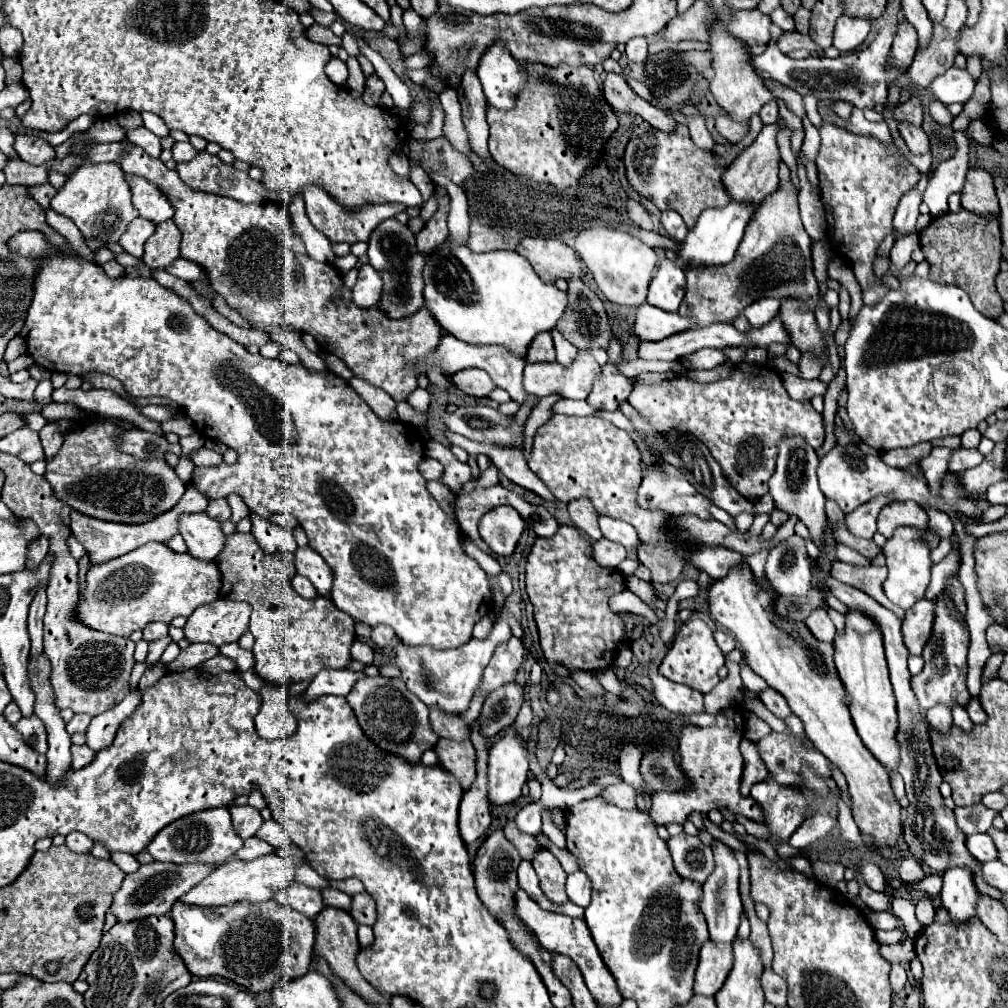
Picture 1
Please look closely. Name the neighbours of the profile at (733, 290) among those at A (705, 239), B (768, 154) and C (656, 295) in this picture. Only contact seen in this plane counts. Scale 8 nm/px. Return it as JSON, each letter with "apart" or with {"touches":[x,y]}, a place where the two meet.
{"A":{"touches":[736,248]},"B":{"touches":[771,193]},"C":{"touches":[685,287]}}

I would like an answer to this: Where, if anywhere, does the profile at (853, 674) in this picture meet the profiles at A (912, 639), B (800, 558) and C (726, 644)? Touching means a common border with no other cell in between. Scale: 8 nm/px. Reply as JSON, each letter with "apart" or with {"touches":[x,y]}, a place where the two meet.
{"A":"apart","B":"apart","C":"apart"}

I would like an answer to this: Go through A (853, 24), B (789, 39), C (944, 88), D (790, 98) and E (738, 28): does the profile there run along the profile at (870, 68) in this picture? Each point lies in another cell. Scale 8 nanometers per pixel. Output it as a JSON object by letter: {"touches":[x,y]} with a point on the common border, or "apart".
{"A":{"touches":[857,49]},"B":{"touches":[778,46]},"C":"apart","D":{"touches":[785,85]},"E":{"touches":[770,33]}}

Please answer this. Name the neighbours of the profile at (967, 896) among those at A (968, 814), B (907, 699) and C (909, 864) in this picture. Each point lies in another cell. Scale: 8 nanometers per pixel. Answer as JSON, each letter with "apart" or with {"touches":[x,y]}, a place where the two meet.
{"A":"apart","B":{"touches":[964,866]},"C":"apart"}

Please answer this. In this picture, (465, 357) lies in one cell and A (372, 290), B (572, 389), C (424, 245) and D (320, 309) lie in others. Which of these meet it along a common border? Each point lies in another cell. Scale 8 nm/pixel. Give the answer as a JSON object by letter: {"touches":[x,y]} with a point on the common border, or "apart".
{"A":"apart","B":{"touches":[521,380]},"C":"apart","D":{"touches":[431,351]}}

